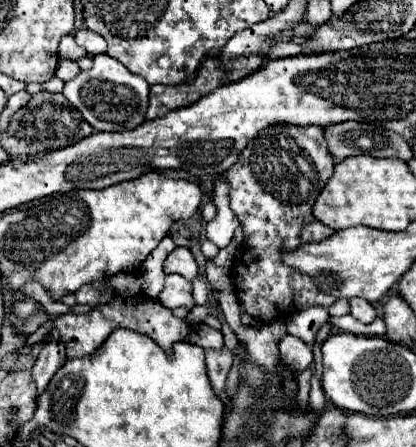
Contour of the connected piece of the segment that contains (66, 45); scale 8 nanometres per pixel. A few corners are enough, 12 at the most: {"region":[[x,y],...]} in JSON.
{"region":[[72,34],[60,42],[60,58],[78,62],[86,56]]}

